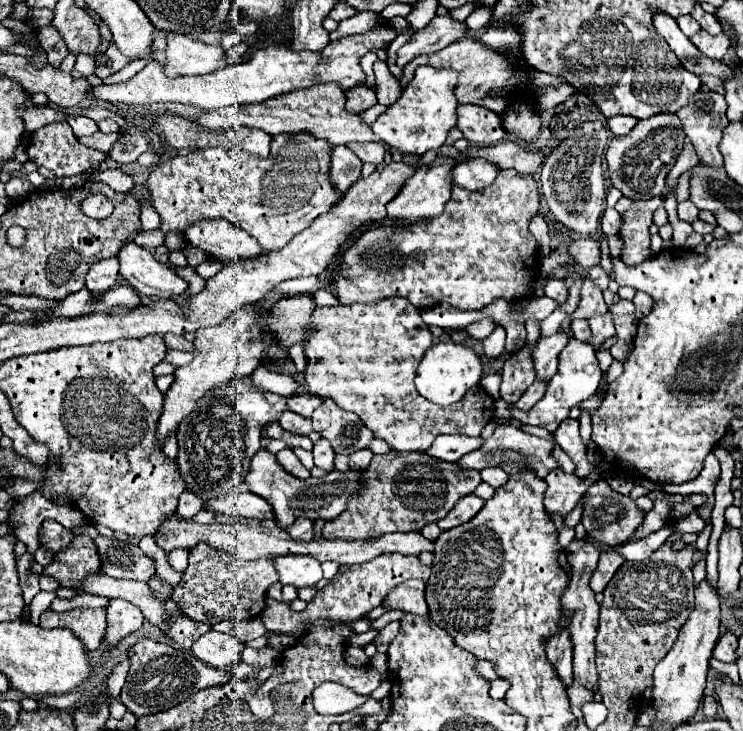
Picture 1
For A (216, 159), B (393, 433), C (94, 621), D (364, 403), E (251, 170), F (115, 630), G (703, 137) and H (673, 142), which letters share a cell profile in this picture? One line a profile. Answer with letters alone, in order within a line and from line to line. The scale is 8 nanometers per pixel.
A E
B D
C
F
G
H

